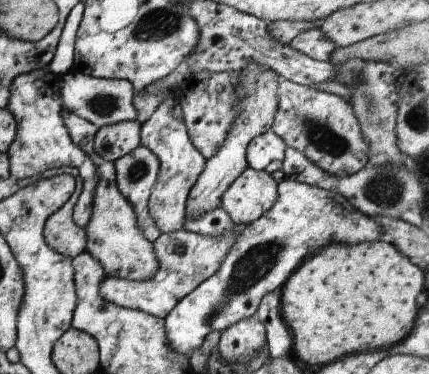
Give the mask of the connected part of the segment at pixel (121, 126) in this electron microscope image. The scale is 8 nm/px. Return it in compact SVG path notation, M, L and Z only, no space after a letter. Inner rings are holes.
M130 120L102 126L95 133L95 152L101 158L112 163L133 152L135 148L141 145L141 125L137 120Z

